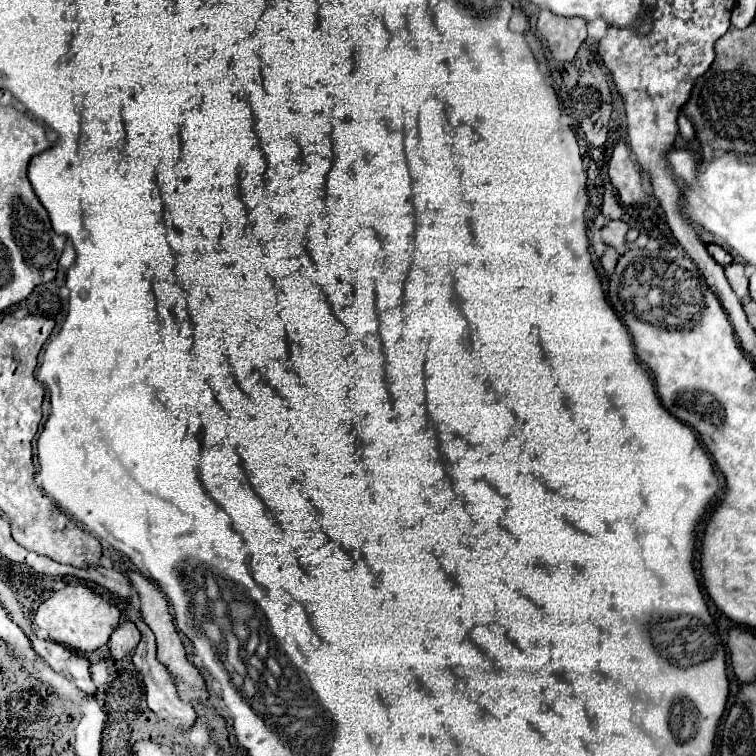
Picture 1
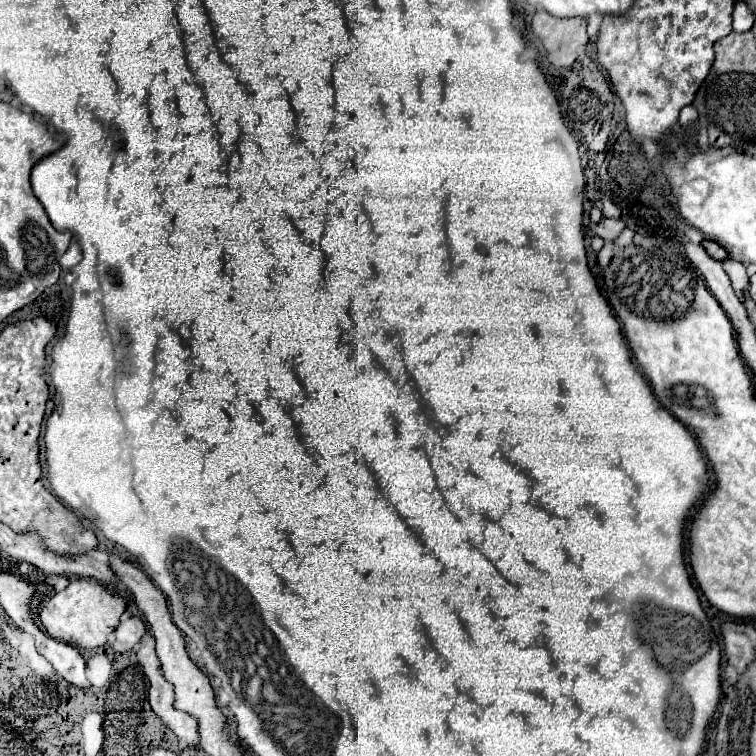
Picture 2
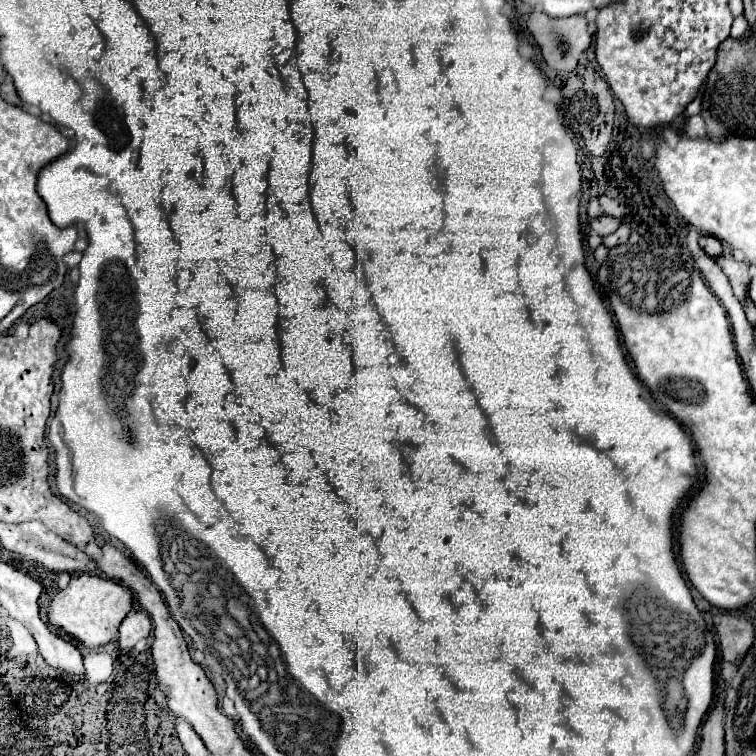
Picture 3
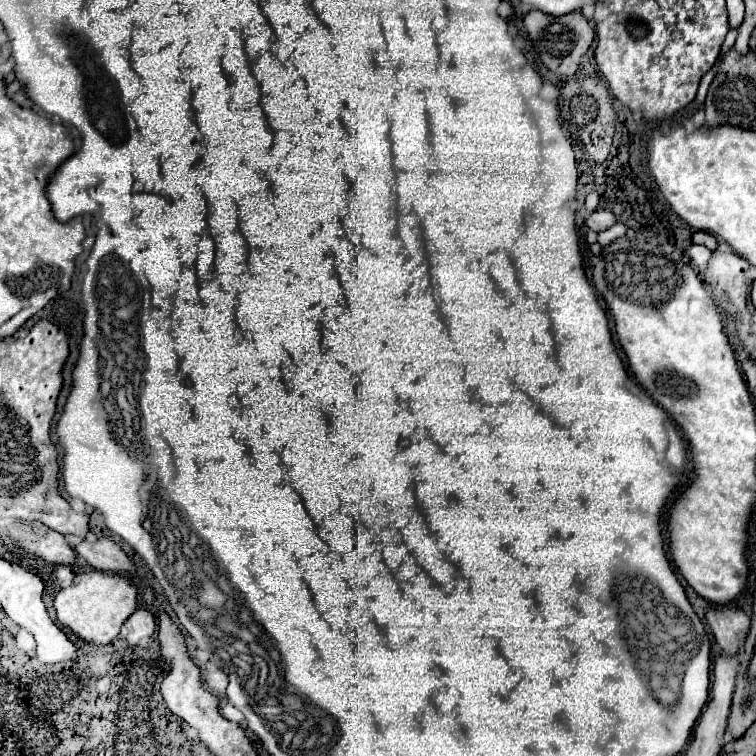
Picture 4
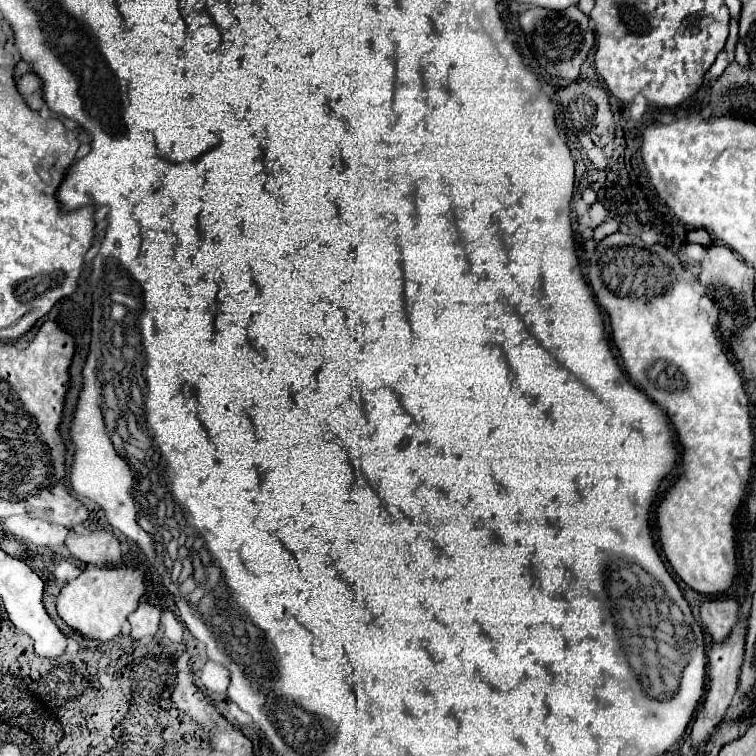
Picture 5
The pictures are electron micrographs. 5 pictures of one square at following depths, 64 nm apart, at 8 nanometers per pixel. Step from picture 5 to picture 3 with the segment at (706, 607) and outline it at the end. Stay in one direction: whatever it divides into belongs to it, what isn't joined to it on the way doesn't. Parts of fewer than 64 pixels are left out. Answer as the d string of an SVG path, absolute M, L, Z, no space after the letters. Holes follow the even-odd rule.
M720 612L714 616L714 626L720 638L722 658L738 666L744 658L746 648L752 646L752 622L738 612Z

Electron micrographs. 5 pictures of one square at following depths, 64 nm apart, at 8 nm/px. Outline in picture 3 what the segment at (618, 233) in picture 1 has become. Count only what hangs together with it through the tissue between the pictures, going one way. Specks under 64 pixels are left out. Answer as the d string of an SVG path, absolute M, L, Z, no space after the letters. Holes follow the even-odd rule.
M602 214L602 216L596 216L594 220L590 220L590 226L592 226L592 230L598 232L600 236L606 236L606 234L614 232L614 230L620 226L620 220Z

